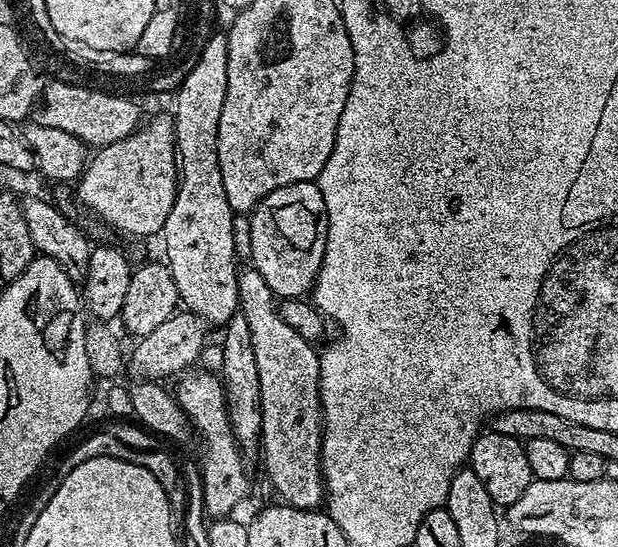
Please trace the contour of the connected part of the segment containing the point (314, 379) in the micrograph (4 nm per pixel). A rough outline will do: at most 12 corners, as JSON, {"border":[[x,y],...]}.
{"border":[[301,338],[293,361],[255,361],[259,454],[309,465],[265,473],[284,504],[317,509],[321,362]]}

